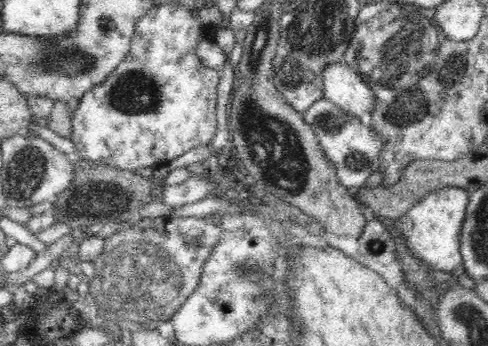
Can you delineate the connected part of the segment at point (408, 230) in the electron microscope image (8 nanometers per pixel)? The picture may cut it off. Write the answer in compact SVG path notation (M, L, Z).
M445 187L428 194L398 220L406 245L416 257L436 271L450 273L463 264L460 234L466 220L471 194L464 188Z

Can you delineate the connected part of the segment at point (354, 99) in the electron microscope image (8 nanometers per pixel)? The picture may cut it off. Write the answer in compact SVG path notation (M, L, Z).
M346 61L334 62L323 73L324 97L347 113L366 118L373 108L373 91Z

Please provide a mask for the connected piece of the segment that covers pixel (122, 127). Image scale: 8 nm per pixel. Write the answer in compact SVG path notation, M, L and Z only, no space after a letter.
M162 2L162 4L154 5L150 8L136 24L134 36L131 40L131 48L125 60L112 72L112 75L108 76L108 79L103 84L92 88L80 99L80 104L72 115L73 131L69 139L73 142L81 158L104 163L122 170L135 171L146 166L155 168L178 158L178 156L182 156L182 154L186 154L188 150L206 146L208 142L211 142L216 136L216 132L218 132L218 116L216 116L216 112L218 112L218 84L220 84L219 80L222 72L215 71L204 65L197 50L204 40L212 40L214 32L215 25L204 24L202 18L196 16L194 10L184 6L182 2Z

